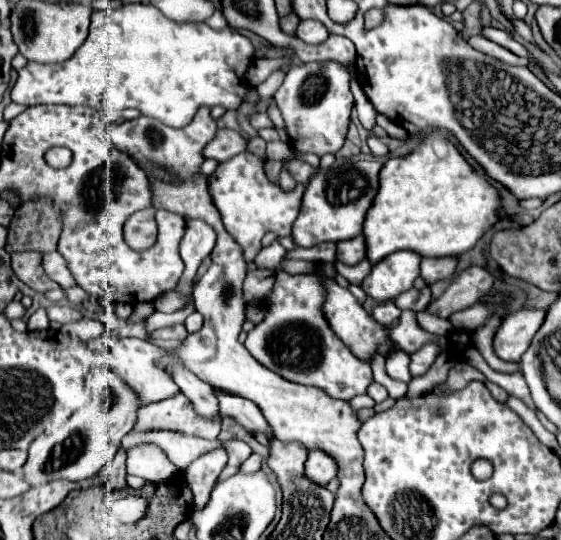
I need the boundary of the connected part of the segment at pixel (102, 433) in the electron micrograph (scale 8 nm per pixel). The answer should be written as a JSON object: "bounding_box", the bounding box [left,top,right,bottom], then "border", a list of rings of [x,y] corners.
{"bounding_box":[22,368,142,486],"border":[[[94,368],[86,378],[86,386],[90,388],[92,400],[84,408],[76,410],[62,426],[44,432],[30,444],[28,460],[22,468],[30,486],[40,486],[58,478],[78,482],[94,476],[108,460],[116,456],[120,440],[134,428],[138,408],[142,404],[138,402],[134,390],[130,390],[130,386],[122,382],[122,378],[118,378],[108,368]]]}

